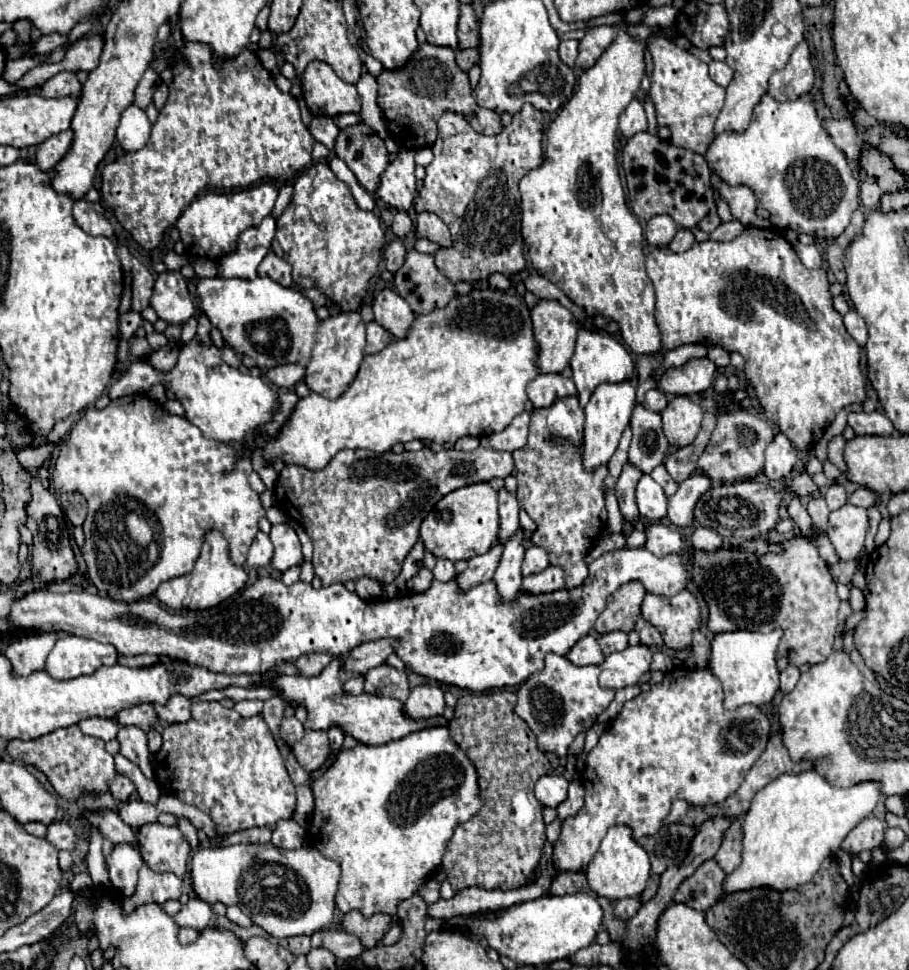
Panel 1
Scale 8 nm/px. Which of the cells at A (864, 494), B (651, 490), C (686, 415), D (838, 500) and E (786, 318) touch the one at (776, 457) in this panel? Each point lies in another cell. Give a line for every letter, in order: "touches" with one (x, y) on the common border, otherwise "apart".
A: apart
B: apart
C: apart
D: apart
E: touches (790, 440)

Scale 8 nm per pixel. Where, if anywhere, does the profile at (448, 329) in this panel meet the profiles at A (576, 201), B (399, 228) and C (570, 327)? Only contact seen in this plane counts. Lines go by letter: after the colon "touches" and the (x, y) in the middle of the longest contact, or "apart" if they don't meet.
A: apart
B: apart
C: touches (534, 342)

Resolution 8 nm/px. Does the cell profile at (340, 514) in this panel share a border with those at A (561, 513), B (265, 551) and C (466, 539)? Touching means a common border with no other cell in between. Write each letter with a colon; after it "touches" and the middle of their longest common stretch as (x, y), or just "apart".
A: touches (513, 459)
B: apart
C: touches (442, 498)

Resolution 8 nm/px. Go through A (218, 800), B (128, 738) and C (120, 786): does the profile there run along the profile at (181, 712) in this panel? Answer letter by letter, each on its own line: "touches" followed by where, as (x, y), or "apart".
A: touches (185, 720)
B: apart
C: apart

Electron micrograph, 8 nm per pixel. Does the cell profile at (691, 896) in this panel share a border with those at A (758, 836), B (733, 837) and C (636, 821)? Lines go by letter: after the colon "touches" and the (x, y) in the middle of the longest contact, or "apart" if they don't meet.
A: touches (722, 885)
B: touches (719, 866)
C: apart

